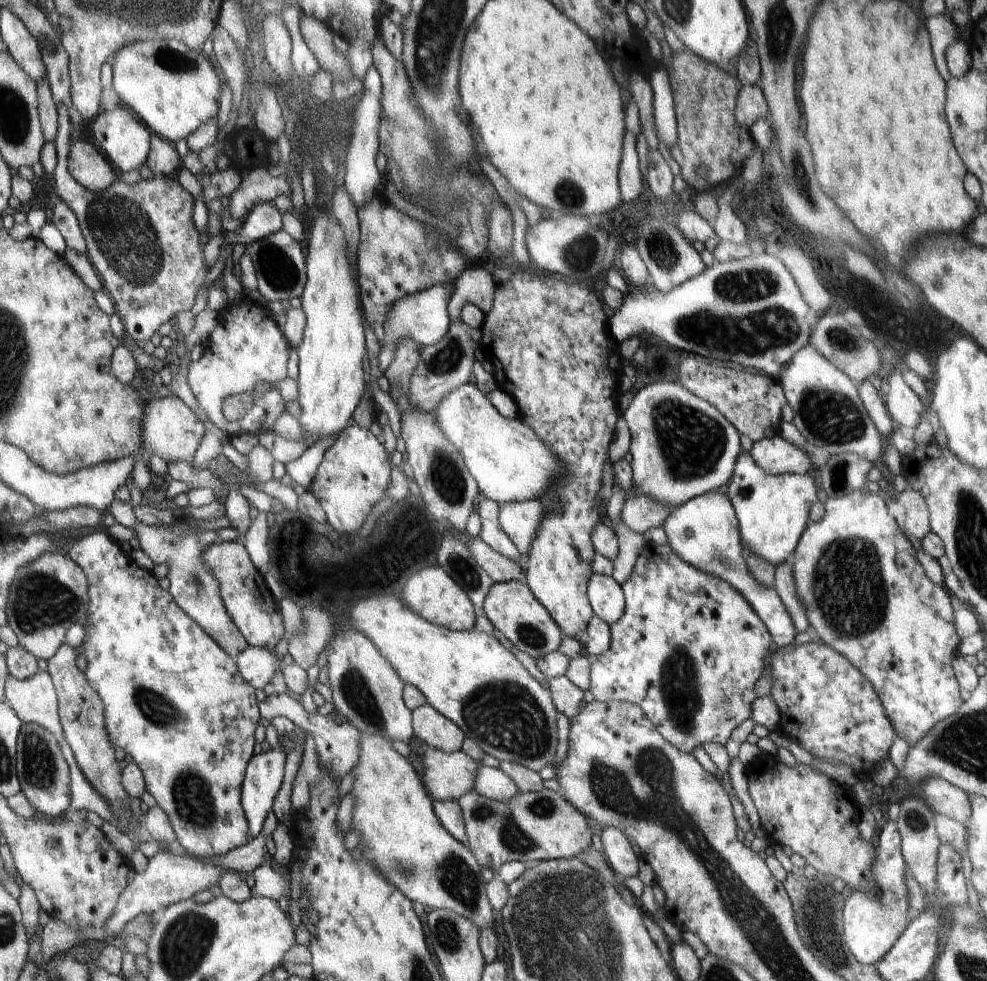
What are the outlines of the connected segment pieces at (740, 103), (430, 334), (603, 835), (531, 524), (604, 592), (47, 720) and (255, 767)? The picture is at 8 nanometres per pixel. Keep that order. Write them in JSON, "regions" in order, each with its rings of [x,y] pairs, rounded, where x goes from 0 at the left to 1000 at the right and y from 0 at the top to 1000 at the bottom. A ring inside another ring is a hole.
{"regions":[[[[768,86],[752,87],[747,98],[745,118],[754,129],[762,128],[770,120],[778,121],[780,112]]],[[[443,290],[438,294],[434,294],[434,296],[422,298],[417,302],[412,302],[399,308],[397,316],[393,318],[393,326],[389,330],[391,349],[386,351],[384,363],[384,375],[388,381],[399,367],[399,357],[401,357],[401,351],[403,351],[405,345],[417,345],[429,354],[446,349],[454,340],[457,326],[452,312],[457,303],[458,294],[459,292],[455,293],[452,290]]],[[[616,842],[608,847],[608,854],[612,865],[611,872],[625,893],[629,897],[645,893],[648,872],[632,852],[632,848],[628,848],[624,842]]],[[[546,510],[515,512],[507,515],[507,538],[515,545],[521,557],[535,569],[543,540],[551,528],[551,514]]],[[[601,583],[596,591],[595,608],[601,625],[617,637],[632,626],[633,608],[630,598],[618,587]]],[[[40,683],[35,688],[24,693],[18,693],[18,691],[9,688],[5,693],[5,710],[23,737],[36,737],[43,742],[47,742],[49,746],[53,746],[53,750],[59,754],[59,760],[61,760],[64,769],[71,771],[71,773],[76,773],[73,762],[71,762],[71,758],[67,756],[65,750],[59,726],[58,705],[49,684]]],[[[276,764],[257,770],[250,779],[243,818],[255,853],[265,848],[271,830],[276,826],[287,799],[289,777],[289,767]]]]}

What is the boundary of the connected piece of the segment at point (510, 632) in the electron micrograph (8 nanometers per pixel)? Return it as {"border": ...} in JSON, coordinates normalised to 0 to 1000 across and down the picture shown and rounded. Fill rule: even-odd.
{"border":[[[524,591],[499,594],[492,606],[486,624],[490,625],[501,640],[509,644],[527,665],[535,667],[540,672],[549,671],[551,667],[564,664],[571,648],[553,620],[539,606],[534,594]]]}

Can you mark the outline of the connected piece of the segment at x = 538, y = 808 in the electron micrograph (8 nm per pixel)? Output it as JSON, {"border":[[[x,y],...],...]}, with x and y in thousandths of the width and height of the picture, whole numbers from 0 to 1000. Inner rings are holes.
{"border":[[[551,803],[527,808],[511,820],[478,805],[467,811],[463,819],[470,832],[473,862],[486,883],[496,885],[503,892],[507,883],[515,879],[576,876],[600,861],[601,848],[593,830],[584,826],[568,807]]]}

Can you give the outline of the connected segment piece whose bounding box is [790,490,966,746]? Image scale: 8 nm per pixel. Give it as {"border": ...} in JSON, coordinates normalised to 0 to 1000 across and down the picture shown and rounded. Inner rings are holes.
{"border":[[[867,499],[867,502],[851,508],[839,507],[836,514],[835,528],[831,532],[818,533],[809,557],[800,569],[802,583],[804,583],[804,593],[806,593],[806,603],[809,603],[809,610],[811,610],[813,618],[817,620],[817,628],[819,628],[821,638],[828,645],[826,650],[835,654],[837,659],[841,659],[843,663],[847,663],[855,671],[859,671],[859,675],[867,683],[871,683],[873,689],[879,691],[879,695],[883,697],[883,701],[886,701],[892,718],[896,720],[896,726],[898,726],[900,734],[904,736],[908,749],[916,752],[922,760],[926,760],[930,754],[934,754],[950,736],[954,736],[957,732],[969,728],[973,724],[973,720],[977,718],[979,710],[976,708],[971,693],[969,693],[967,683],[965,683],[965,671],[969,671],[972,668],[974,651],[969,646],[969,640],[967,640],[967,621],[965,621],[965,617],[963,616],[963,606],[956,597],[953,598],[946,595],[938,587],[936,579],[928,571],[929,562],[929,559],[924,555],[924,549],[918,544],[916,538],[908,533],[908,529],[900,523],[900,517],[896,509],[886,501],[871,502],[871,499]],[[910,563],[912,563],[912,573],[918,571],[918,565],[924,567],[926,579],[924,579],[923,585],[916,581],[918,579],[916,573],[914,573],[914,577],[910,575],[910,571],[908,571]]]}

